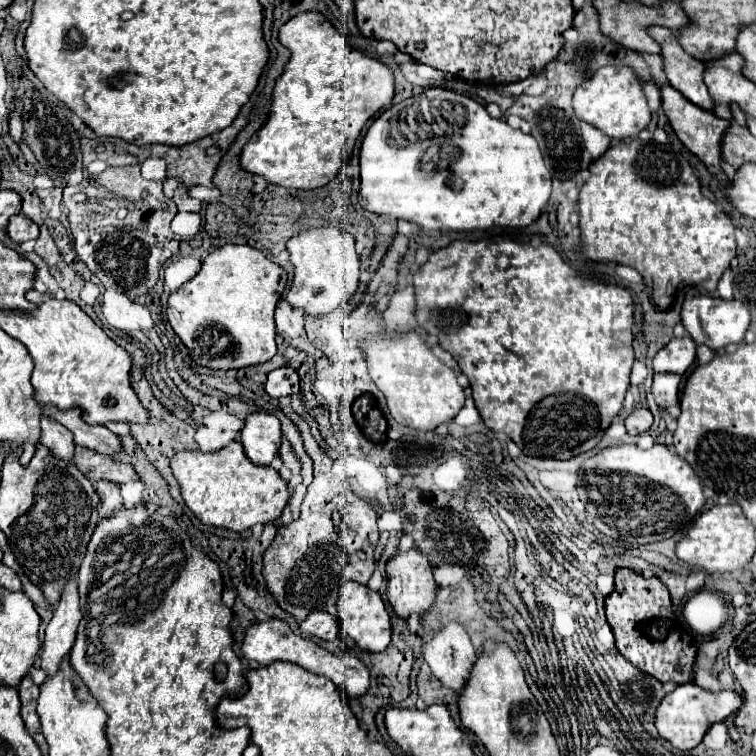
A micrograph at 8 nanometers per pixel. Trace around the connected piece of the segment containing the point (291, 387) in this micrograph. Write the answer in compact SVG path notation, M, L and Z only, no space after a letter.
M292 368L272 370L264 382L264 392L270 398L292 396L292 394L298 394L298 390L300 390L300 380Z

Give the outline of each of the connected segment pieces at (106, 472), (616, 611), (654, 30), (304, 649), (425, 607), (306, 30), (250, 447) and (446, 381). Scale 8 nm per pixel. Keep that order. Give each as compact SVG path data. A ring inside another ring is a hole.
M76 446L76 466L78 470L92 482L98 480L108 480L114 484L126 484L126 482L134 482L138 476L134 472L134 468L126 462L114 460L110 456L92 452L88 448L78 448Z
M628 568L618 570L616 588L606 598L606 616L608 616L608 624L614 632L614 638L616 638L616 648L636 668L654 676L660 682L674 682L674 684L692 682L698 644L694 638L682 638L684 632L680 630L680 626L676 622L668 588L658 578L644 578L638 572L628 570ZM654 620L672 620L674 630L666 630L662 640L652 640L652 638L648 638L646 630L642 630L642 626L644 624L648 626Z
M650 26L648 34L662 48L660 56L664 60L664 72L666 72L668 82L696 106L702 106L704 110L712 110L714 104L710 100L708 88L702 80L704 62L700 62L694 56L690 56L688 52L684 52L676 40L676 32L672 32L670 28Z
M280 618L250 624L242 640L242 654L262 666L274 660L286 660L312 672L312 640L294 634Z
M418 548L410 552L398 552L386 564L386 576L388 576L388 600L398 618L408 620L408 616L412 614L422 618L432 608L436 598L436 582L432 578L432 566L428 564L428 558L422 556Z
M302 12L290 18L280 28L278 40L290 50L290 60L286 62L282 76L276 80L266 124L242 148L240 168L254 176L266 178L270 184L296 190L314 190L334 180L342 166L344 146L350 138L358 138L362 132L362 122L368 122L378 110L390 106L394 96L394 78L382 62L350 48L346 38L320 12Z
M250 414L240 432L240 442L254 464L270 466L282 442L280 420L272 414Z
M408 332L396 340L364 340L364 354L368 360L370 378L386 396L390 414L402 426L428 432L452 420L464 406L464 390L458 384L454 372L432 354L418 334Z

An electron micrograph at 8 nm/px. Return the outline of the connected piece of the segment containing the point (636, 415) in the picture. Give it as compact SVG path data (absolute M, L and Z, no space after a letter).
M636 408L628 418L626 418L626 430L628 434L636 436L646 432L652 426L652 412L648 408Z

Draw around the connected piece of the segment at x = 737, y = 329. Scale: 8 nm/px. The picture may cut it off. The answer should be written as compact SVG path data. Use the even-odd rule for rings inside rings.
M690 288L686 292L684 304L682 304L682 326L686 328L686 332L692 336L692 340L696 344L704 344L710 350L718 352L718 350L726 348L728 344L742 342L744 334L748 330L748 324L750 324L750 312L744 302L738 302L738 300L726 302L718 296L704 294L698 288Z

